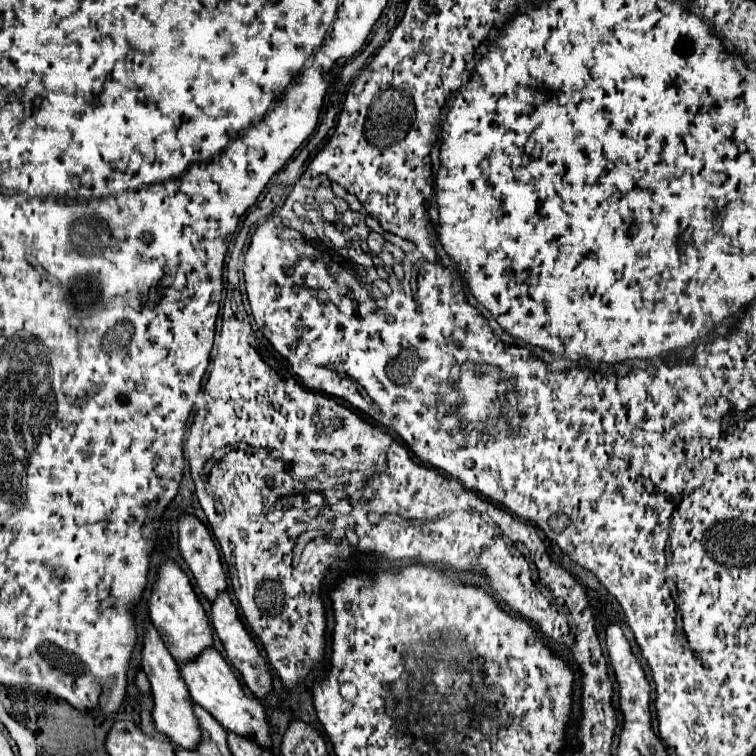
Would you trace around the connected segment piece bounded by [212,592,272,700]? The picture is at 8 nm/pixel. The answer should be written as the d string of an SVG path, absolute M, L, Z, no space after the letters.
M222 592L222 596L218 596L218 600L212 604L212 624L216 628L218 638L222 640L228 660L232 662L232 666L242 674L246 688L258 698L258 700L266 700L272 692L272 674L270 674L270 664L260 656L256 642L252 640L252 636L248 634L248 630L244 628L244 624L238 618L236 606L232 604L230 596L226 592Z

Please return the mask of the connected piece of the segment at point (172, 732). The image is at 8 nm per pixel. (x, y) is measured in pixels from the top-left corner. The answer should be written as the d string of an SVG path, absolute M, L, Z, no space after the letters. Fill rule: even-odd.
M148 622L146 624L146 636L144 636L144 646L142 646L142 670L150 680L152 686L152 698L154 698L154 710L152 710L152 722L154 730L164 734L174 746L180 746L184 750L194 750L200 744L202 732L198 718L194 714L194 700L186 688L186 682L180 676L180 668L162 644L162 638L158 636L156 628Z

